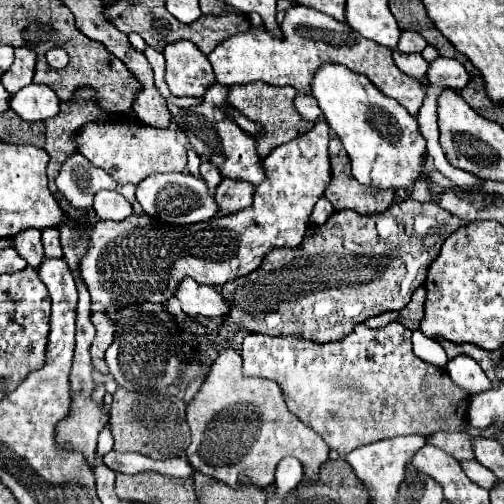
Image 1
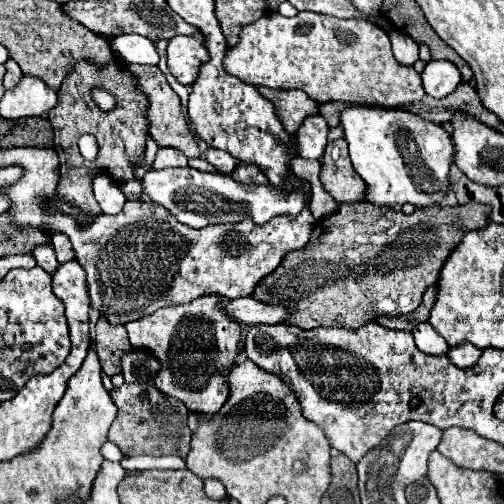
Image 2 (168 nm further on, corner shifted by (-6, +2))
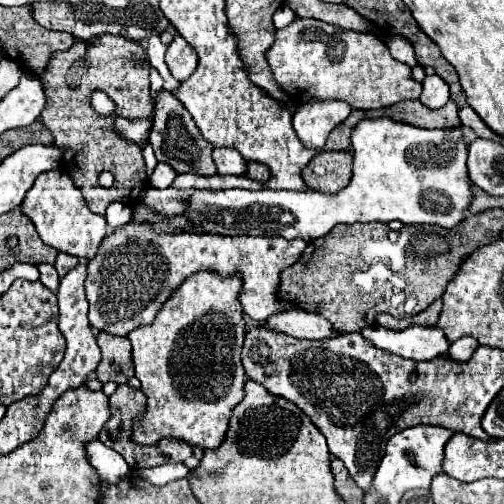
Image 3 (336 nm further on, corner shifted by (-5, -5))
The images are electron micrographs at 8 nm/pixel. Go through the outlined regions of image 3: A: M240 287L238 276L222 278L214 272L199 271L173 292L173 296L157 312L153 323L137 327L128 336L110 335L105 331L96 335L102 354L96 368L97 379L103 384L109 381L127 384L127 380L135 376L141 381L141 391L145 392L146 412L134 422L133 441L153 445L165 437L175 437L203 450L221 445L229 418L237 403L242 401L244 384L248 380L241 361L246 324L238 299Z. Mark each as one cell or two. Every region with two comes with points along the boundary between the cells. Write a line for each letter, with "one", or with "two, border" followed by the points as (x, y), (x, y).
A: two, border (128, 336), (127, 338), (131, 345), (134, 375)

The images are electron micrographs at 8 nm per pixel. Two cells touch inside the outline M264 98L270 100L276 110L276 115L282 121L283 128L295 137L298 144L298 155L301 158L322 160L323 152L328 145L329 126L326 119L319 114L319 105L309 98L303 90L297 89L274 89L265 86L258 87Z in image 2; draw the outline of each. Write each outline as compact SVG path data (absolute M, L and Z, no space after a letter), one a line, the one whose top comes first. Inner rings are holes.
M265 86L258 87L264 98L270 100L276 110L276 115L282 121L283 128L295 137L298 128L308 116L319 114L319 105L309 98L303 90L274 89Z
M321 114L306 117L295 135L298 155L301 158L321 161L323 152L329 143L328 132L329 126Z

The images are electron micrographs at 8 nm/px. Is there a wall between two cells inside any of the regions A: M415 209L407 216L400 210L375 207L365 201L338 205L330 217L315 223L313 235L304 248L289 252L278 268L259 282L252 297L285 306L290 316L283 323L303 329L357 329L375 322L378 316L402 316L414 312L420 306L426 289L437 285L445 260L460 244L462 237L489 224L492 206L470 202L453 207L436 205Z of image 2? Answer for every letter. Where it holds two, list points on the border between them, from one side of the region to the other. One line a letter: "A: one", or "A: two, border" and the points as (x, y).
A: one

